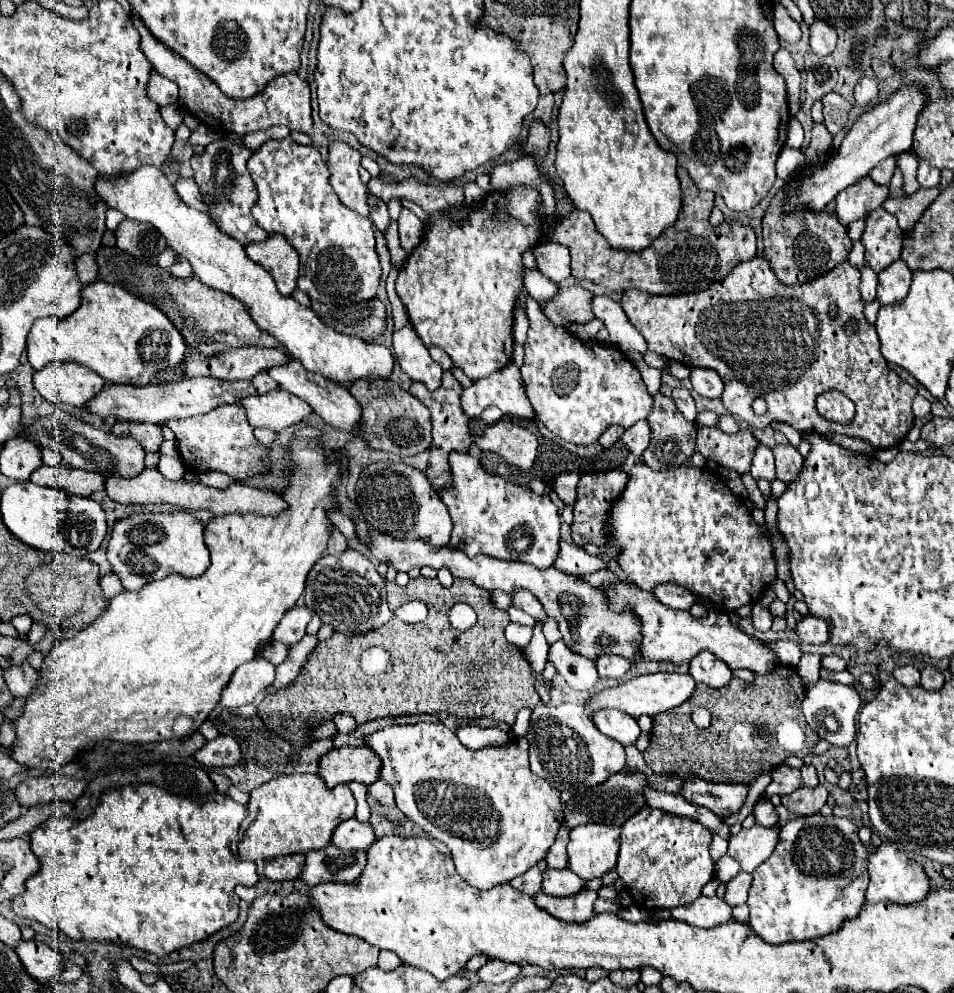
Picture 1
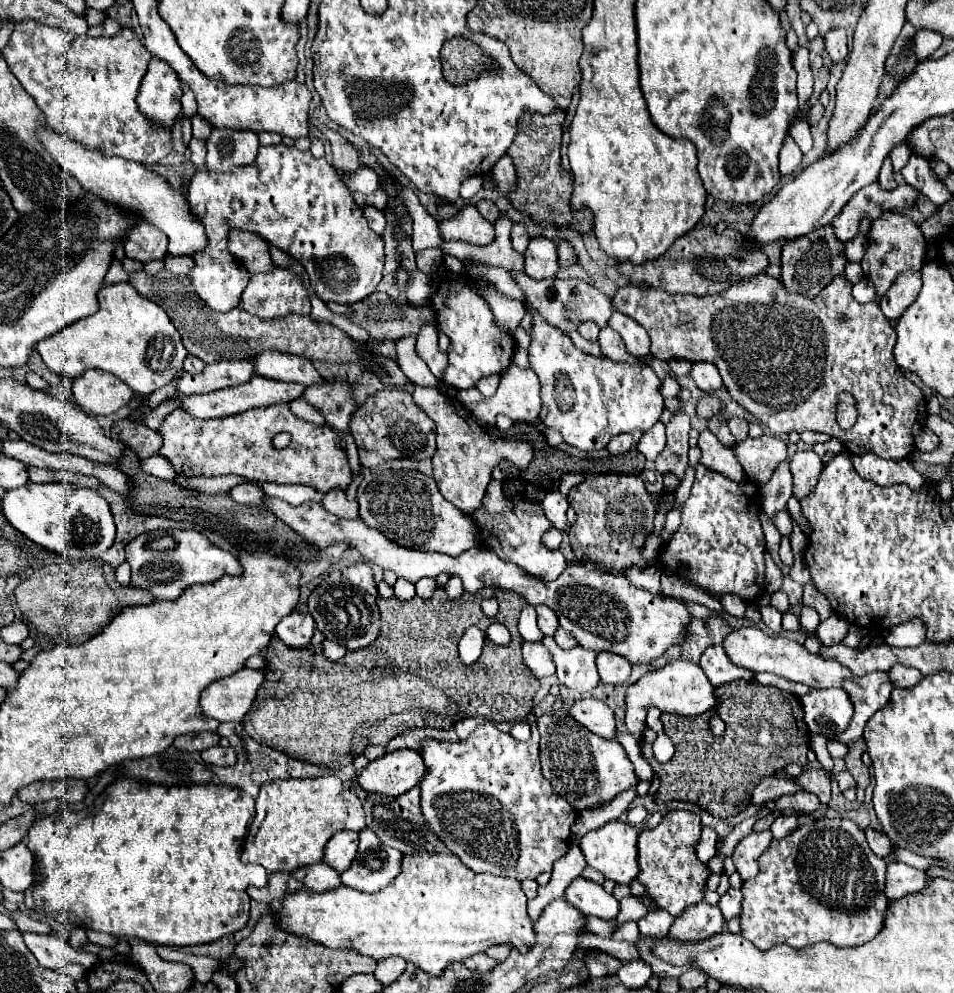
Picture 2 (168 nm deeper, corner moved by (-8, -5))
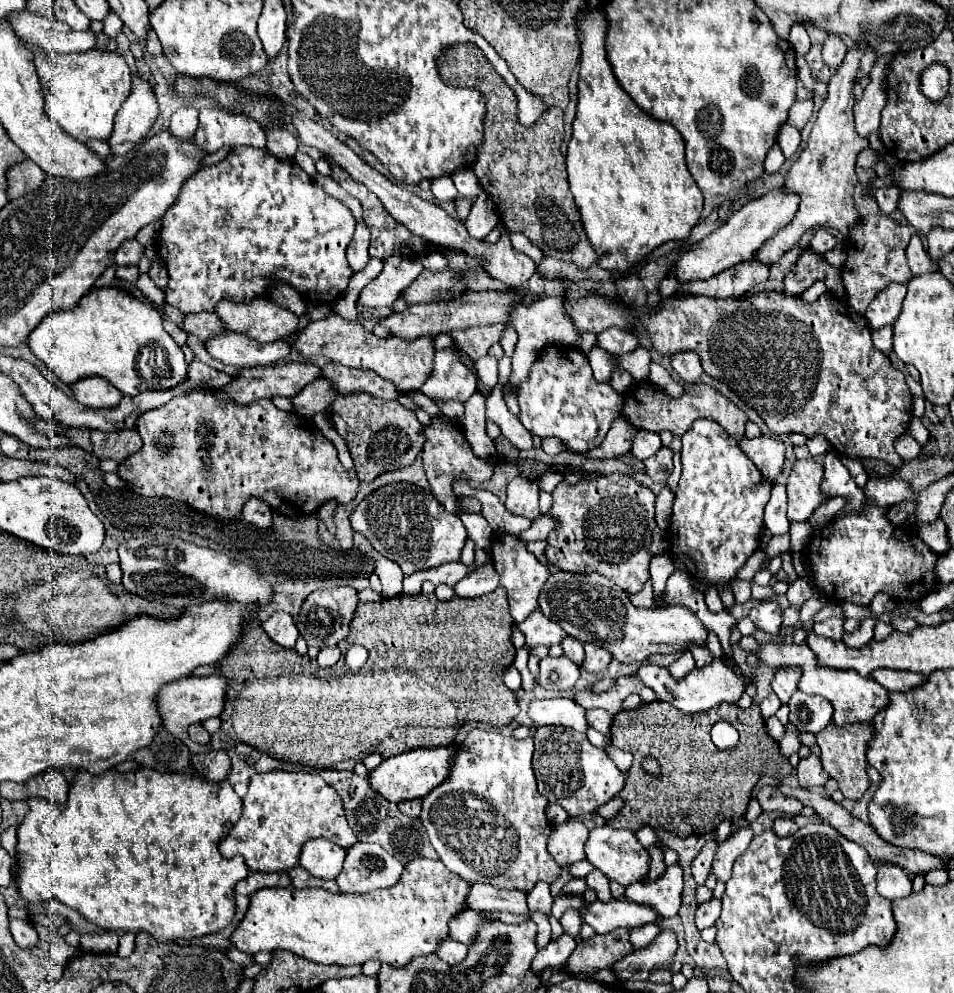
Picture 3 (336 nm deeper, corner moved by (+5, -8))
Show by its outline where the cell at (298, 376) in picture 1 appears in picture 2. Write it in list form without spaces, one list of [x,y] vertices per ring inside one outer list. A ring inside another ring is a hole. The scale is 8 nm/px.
[[[264,351],[254,359],[256,373],[274,381],[298,383],[298,385],[322,385],[324,377],[314,369],[312,361],[298,355],[286,355],[278,351]]]

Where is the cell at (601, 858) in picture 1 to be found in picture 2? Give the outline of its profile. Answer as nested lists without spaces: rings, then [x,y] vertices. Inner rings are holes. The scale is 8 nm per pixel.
[[[610,821],[590,833],[586,833],[580,839],[580,849],[584,853],[586,865],[600,871],[606,879],[612,879],[614,883],[630,883],[638,875],[638,863],[636,863],[636,839],[640,829],[632,827],[624,821]]]

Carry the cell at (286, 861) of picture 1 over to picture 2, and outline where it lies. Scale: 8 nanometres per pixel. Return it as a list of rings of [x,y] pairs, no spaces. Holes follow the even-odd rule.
[[[324,861],[306,865],[306,867],[298,867],[296,871],[292,871],[292,877],[302,881],[304,887],[310,891],[328,891],[340,885],[338,871],[330,869]]]

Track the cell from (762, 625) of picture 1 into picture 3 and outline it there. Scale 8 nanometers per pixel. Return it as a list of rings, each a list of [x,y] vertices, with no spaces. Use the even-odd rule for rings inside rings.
[[[763,600],[763,602],[755,602],[751,612],[749,612],[749,618],[755,622],[755,626],[771,636],[775,636],[781,628],[781,622],[783,622],[783,610],[777,602],[773,600]]]

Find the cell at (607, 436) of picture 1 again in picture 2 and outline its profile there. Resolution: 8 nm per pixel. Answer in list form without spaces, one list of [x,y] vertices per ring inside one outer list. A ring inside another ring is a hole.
[[[630,431],[630,433],[620,433],[616,437],[610,439],[608,443],[608,451],[612,455],[620,455],[620,453],[626,453],[630,447],[634,447],[638,443],[638,439],[642,437],[642,431]]]

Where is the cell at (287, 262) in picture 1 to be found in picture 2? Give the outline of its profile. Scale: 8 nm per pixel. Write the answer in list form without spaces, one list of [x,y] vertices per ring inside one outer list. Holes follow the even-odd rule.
[[[272,265],[272,269],[268,269],[266,273],[254,273],[250,277],[242,293],[240,307],[260,319],[272,319],[286,313],[310,315],[310,299],[302,275],[298,275],[292,267],[280,267],[280,265]]]

